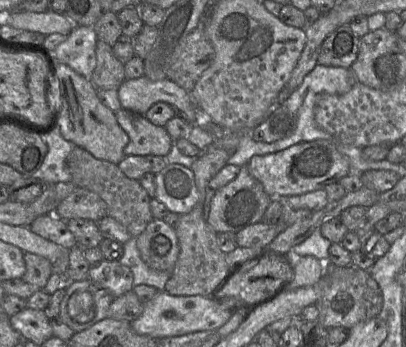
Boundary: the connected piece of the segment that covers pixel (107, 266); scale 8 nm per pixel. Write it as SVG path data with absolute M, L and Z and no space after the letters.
M102 260L92 265L88 271L88 279L108 290L113 297L133 290L133 274L129 267L119 261Z

